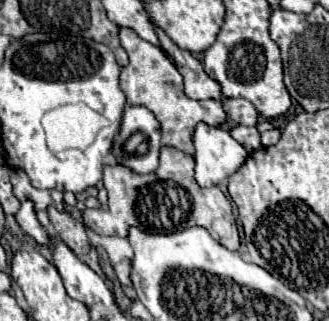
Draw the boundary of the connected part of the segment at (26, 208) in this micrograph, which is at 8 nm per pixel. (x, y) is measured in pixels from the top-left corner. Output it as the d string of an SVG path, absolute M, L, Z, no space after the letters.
M25 200L23 204L21 204L21 208L19 208L19 212L17 212L17 222L19 222L19 226L23 228L23 232L29 236L29 238L33 238L39 246L43 246L43 244L47 244L49 242L49 238L47 238L47 232L43 230L43 226L37 222L37 218L35 218L35 210L33 210L33 202L31 200Z

